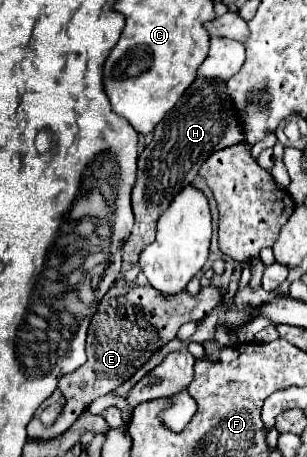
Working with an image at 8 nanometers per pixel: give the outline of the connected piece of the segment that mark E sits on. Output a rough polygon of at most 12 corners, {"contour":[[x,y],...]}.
{"contour":[[114,285],[88,327],[88,361],[62,375],[66,407],[30,441],[64,435],[84,409],[204,319],[224,293],[172,297]]}

